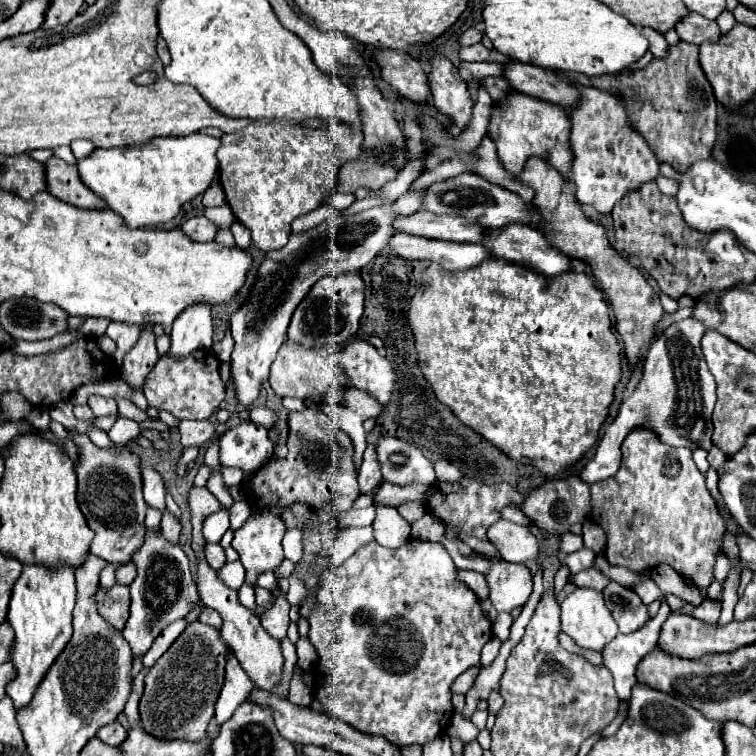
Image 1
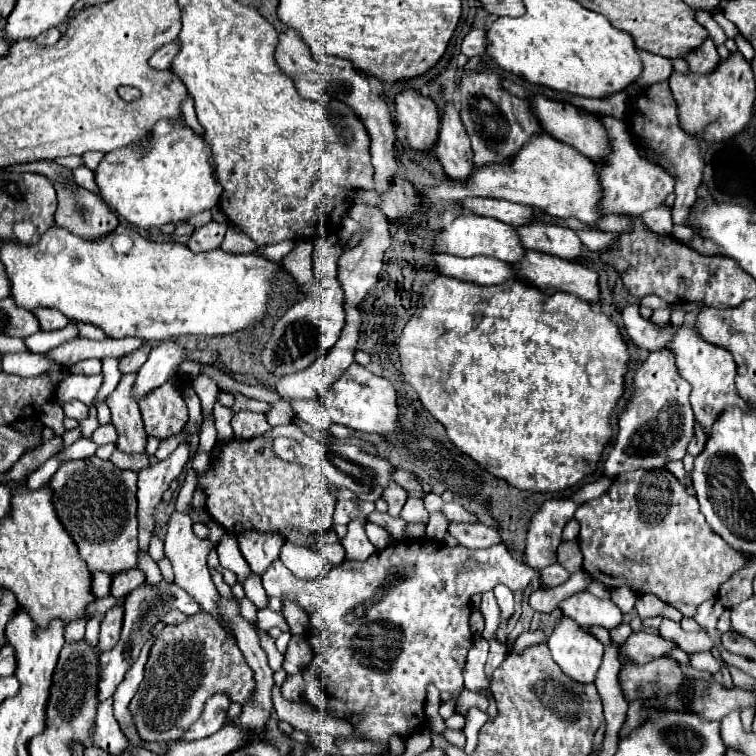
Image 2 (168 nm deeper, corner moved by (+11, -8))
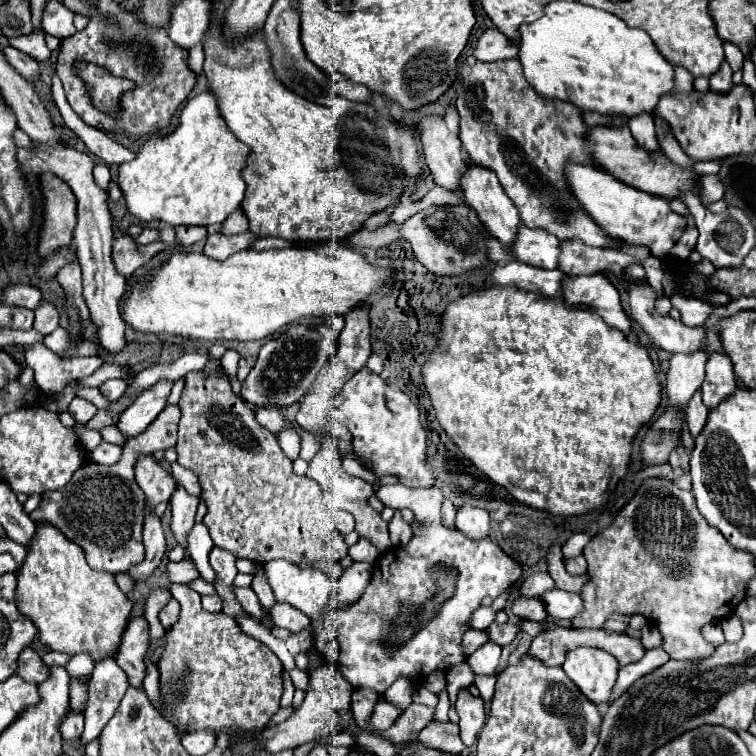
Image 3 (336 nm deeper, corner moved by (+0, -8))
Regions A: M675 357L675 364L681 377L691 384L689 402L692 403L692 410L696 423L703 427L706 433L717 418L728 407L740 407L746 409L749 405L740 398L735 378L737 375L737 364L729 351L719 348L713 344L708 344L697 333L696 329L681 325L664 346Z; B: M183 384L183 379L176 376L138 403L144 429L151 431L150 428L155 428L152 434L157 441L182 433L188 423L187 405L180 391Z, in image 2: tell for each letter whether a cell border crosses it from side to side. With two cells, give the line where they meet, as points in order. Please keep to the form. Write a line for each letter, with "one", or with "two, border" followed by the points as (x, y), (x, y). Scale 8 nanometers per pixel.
A: one
B: one

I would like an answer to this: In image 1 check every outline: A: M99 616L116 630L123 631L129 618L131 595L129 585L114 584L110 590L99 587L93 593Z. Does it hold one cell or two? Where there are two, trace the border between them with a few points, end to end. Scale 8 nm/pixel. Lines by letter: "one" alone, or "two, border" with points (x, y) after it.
A: one

